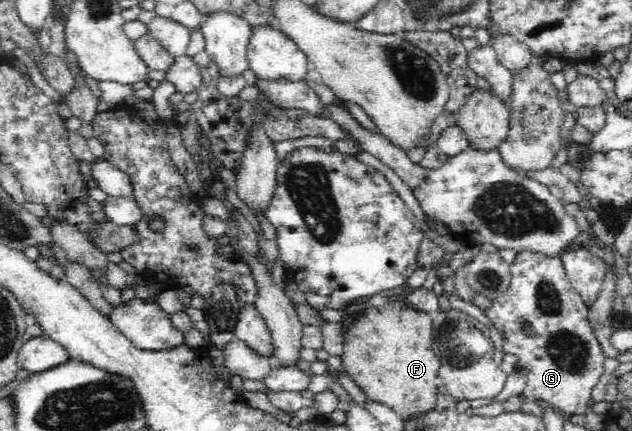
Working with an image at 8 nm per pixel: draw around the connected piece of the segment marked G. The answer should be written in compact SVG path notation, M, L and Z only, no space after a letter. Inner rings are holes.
M523 249L509 265L509 272L511 282L508 289L502 295L493 298L492 305L484 311L501 334L504 353L518 357L516 371L522 372L527 380L523 396L552 403L566 414L584 414L590 403L590 393L604 373L604 361L606 361L600 341L596 338L588 320L589 307L565 275L560 256L550 257L530 249Z

